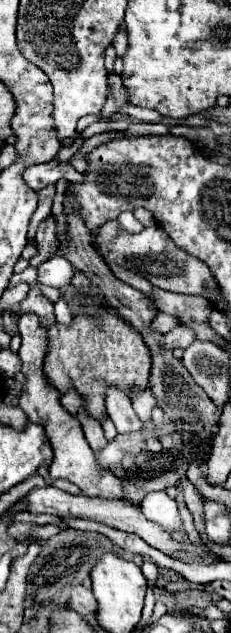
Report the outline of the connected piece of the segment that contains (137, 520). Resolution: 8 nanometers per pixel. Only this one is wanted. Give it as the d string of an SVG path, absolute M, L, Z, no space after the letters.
M46 485L46 487L34 487L32 491L28 491L24 495L24 501L26 501L26 511L30 513L52 513L52 515L58 515L62 519L72 519L72 517L78 517L78 519L92 519L92 521L98 521L98 523L104 523L104 525L110 525L114 529L120 529L120 531L128 531L128 533L136 533L138 537L142 537L148 545L152 545L154 549L160 549L164 551L166 555L174 555L178 551L190 551L190 553L196 553L196 555L208 555L210 551L206 547L194 547L190 545L190 541L186 539L184 543L178 543L178 541L172 541L168 531L160 529L156 523L148 521L139 508L133 504L126 503L126 501L106 501L106 499L98 499L98 497L86 497L86 495L70 495L66 491L60 491L52 485Z

